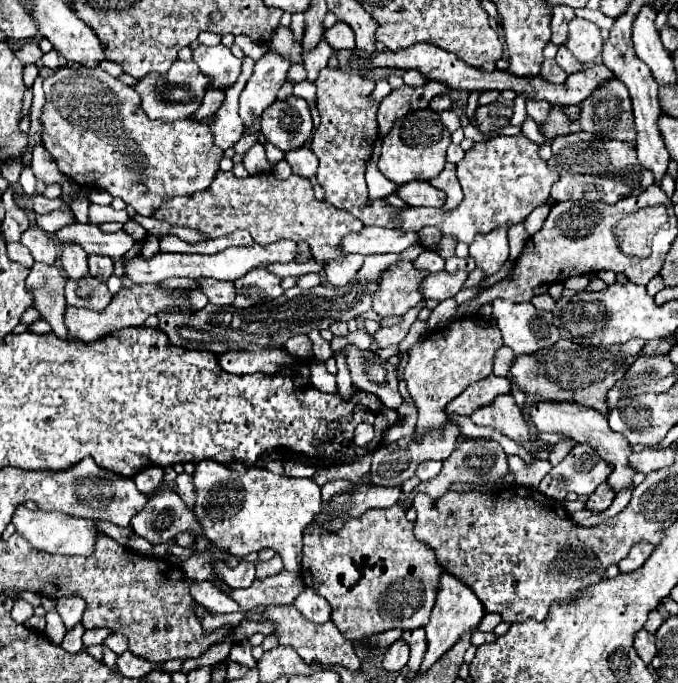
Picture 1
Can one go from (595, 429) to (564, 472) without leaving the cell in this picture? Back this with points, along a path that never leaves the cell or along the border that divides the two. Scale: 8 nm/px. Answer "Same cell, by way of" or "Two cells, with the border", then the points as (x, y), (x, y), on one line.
Two cells, with the border (574, 444), (590, 445), (605, 461), (612, 465), (612, 473), (609, 475), (608, 482)

